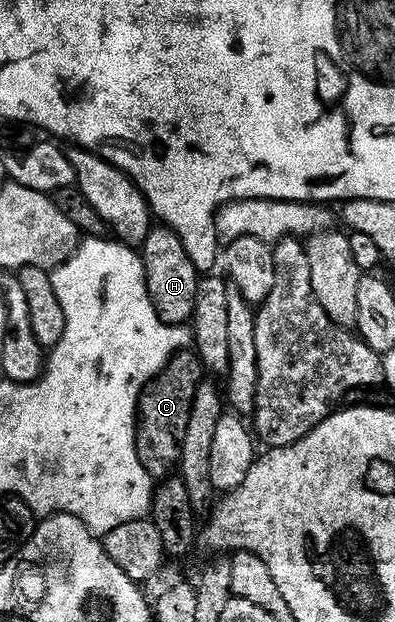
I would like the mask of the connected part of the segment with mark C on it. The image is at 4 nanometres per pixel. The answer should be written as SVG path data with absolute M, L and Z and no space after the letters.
M184 351L176 353L171 362L155 376L154 381L139 396L139 412L135 422L135 446L141 467L158 483L170 476L179 464L183 450L185 431L189 427L189 415L193 399L205 380L203 363L198 353Z

